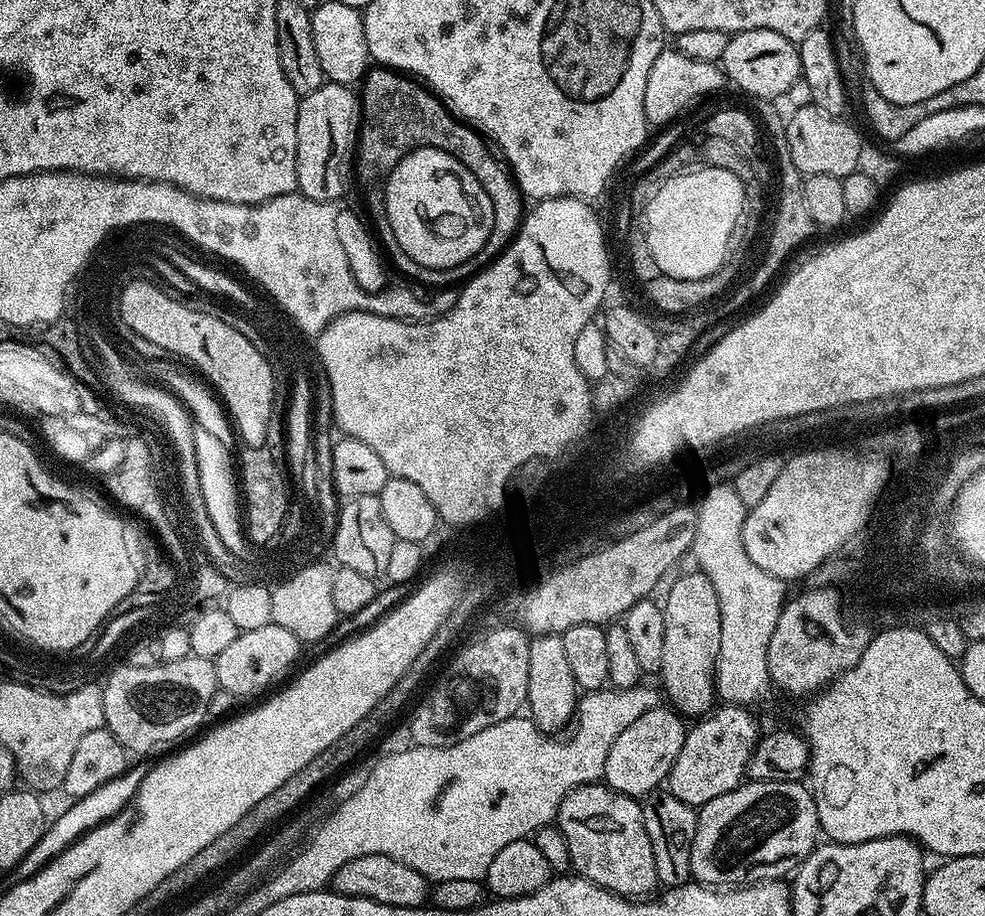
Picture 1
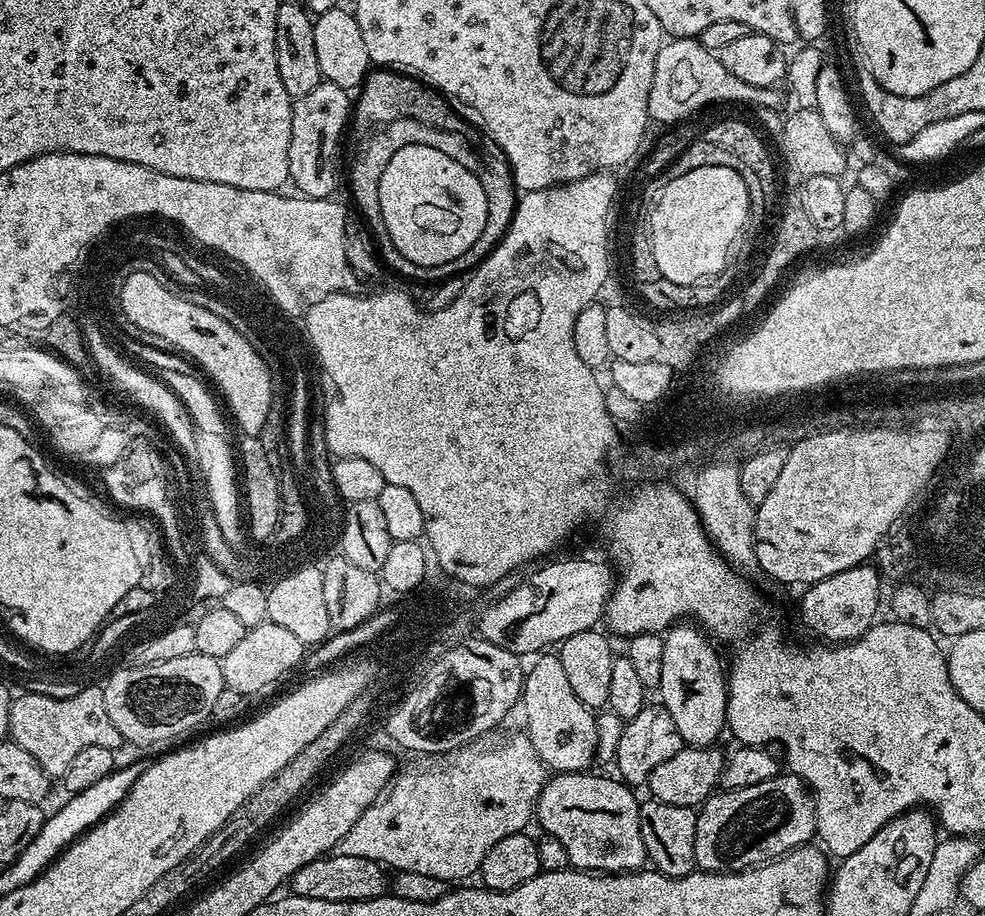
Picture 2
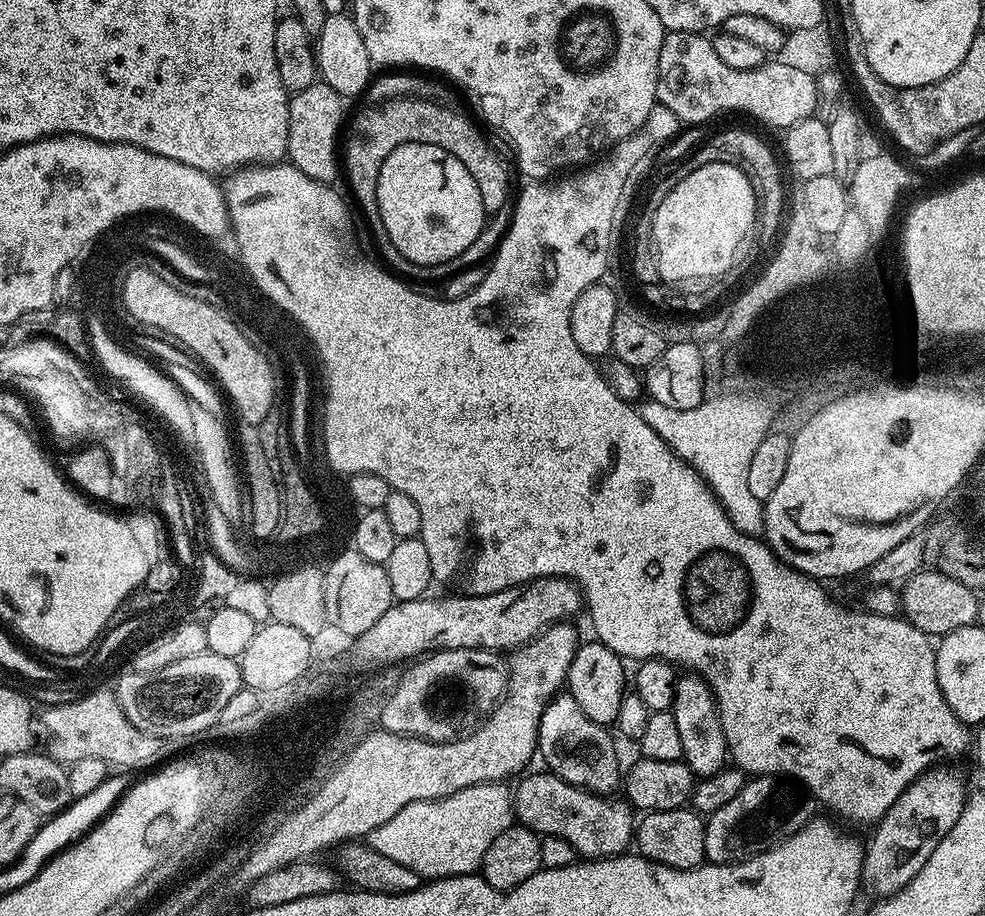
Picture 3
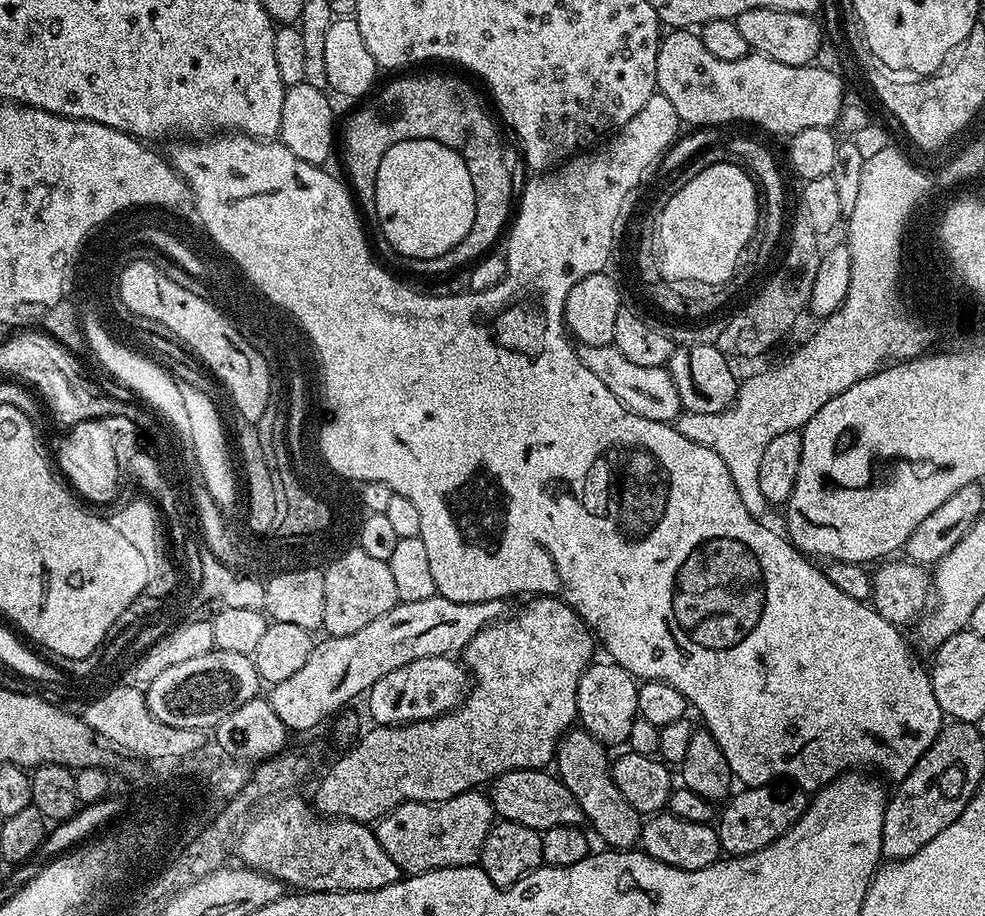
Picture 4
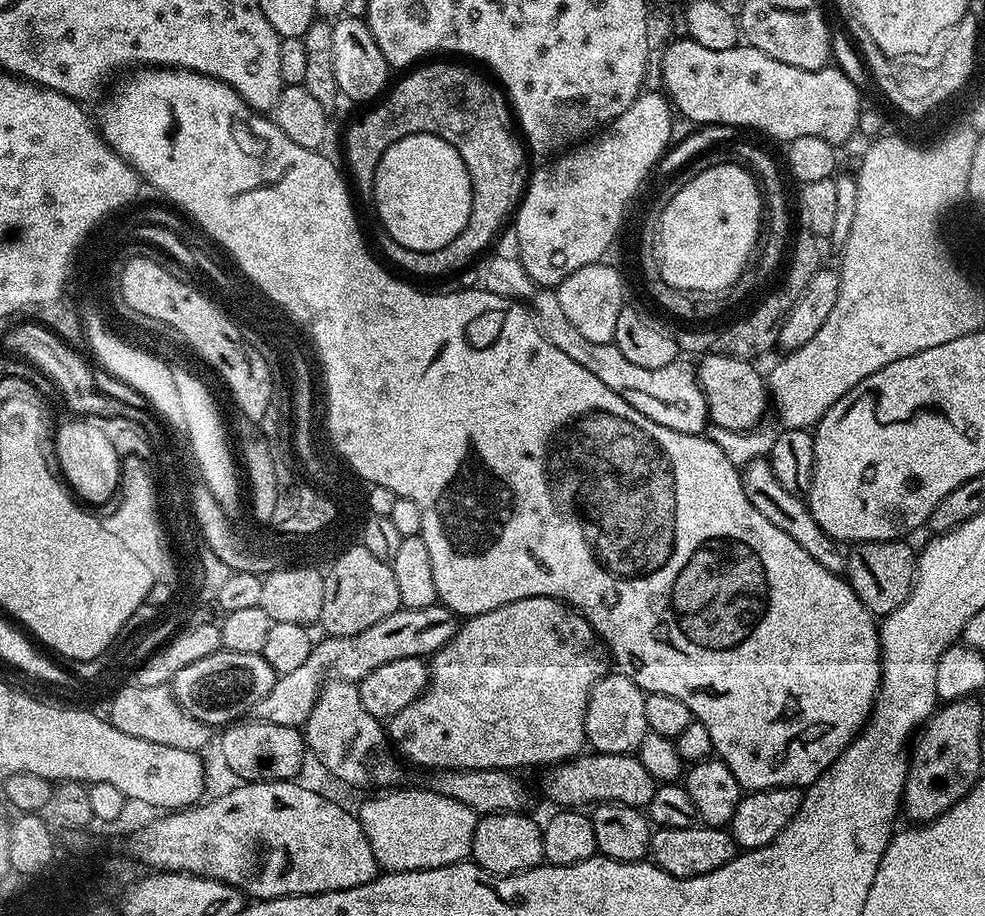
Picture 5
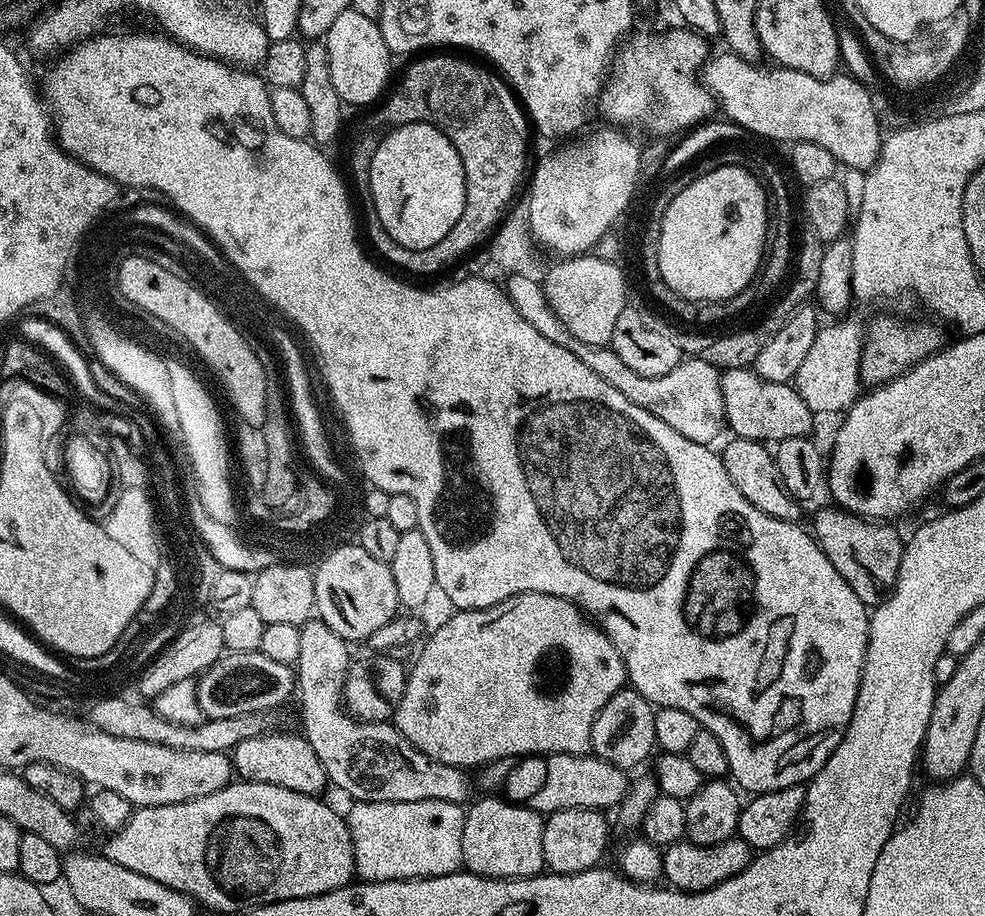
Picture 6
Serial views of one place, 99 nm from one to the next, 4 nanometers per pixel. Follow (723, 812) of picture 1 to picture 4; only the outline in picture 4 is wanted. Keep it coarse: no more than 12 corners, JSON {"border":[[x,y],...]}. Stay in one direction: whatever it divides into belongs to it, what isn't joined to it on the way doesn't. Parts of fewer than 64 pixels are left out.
{"border":[[762,784],[718,816],[721,849],[749,856],[790,830],[809,793]]}

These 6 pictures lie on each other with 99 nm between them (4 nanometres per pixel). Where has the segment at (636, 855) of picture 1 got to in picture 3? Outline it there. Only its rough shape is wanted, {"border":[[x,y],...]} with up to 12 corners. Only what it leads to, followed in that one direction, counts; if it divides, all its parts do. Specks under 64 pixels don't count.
{"border":[[547,770],[515,785],[514,816],[581,857],[627,853],[634,809]]}

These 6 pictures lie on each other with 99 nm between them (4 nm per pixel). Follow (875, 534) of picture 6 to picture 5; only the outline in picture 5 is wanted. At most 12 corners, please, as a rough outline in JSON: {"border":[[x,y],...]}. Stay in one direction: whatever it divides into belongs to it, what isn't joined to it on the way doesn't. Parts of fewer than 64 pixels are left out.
{"border":[[907,539],[847,549],[846,584],[877,618],[912,592]]}

